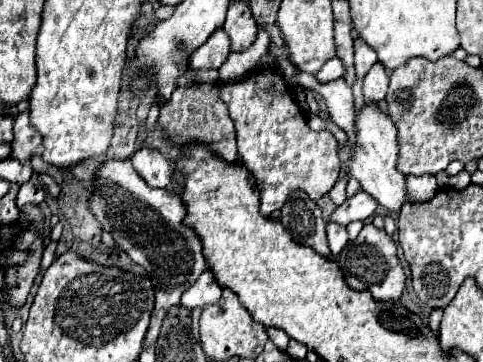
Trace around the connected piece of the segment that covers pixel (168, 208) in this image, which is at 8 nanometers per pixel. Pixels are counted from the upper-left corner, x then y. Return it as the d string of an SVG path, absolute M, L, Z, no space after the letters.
M107 159L97 169L97 179L89 199L89 211L107 229L115 243L141 267L147 269L155 287L155 311L147 331L145 345L157 339L165 313L179 305L179 299L187 287L191 287L203 271L209 271L209 263L203 255L201 239L189 229L183 219L187 215L185 203L179 195L167 189L153 189L143 183L129 159Z

